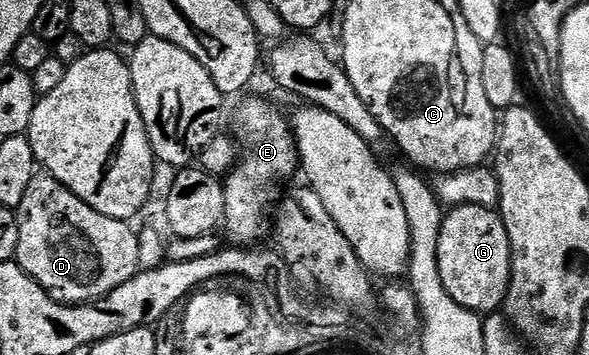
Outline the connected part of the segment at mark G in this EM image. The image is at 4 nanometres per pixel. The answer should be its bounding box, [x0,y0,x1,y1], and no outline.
[437,205,511,314]

